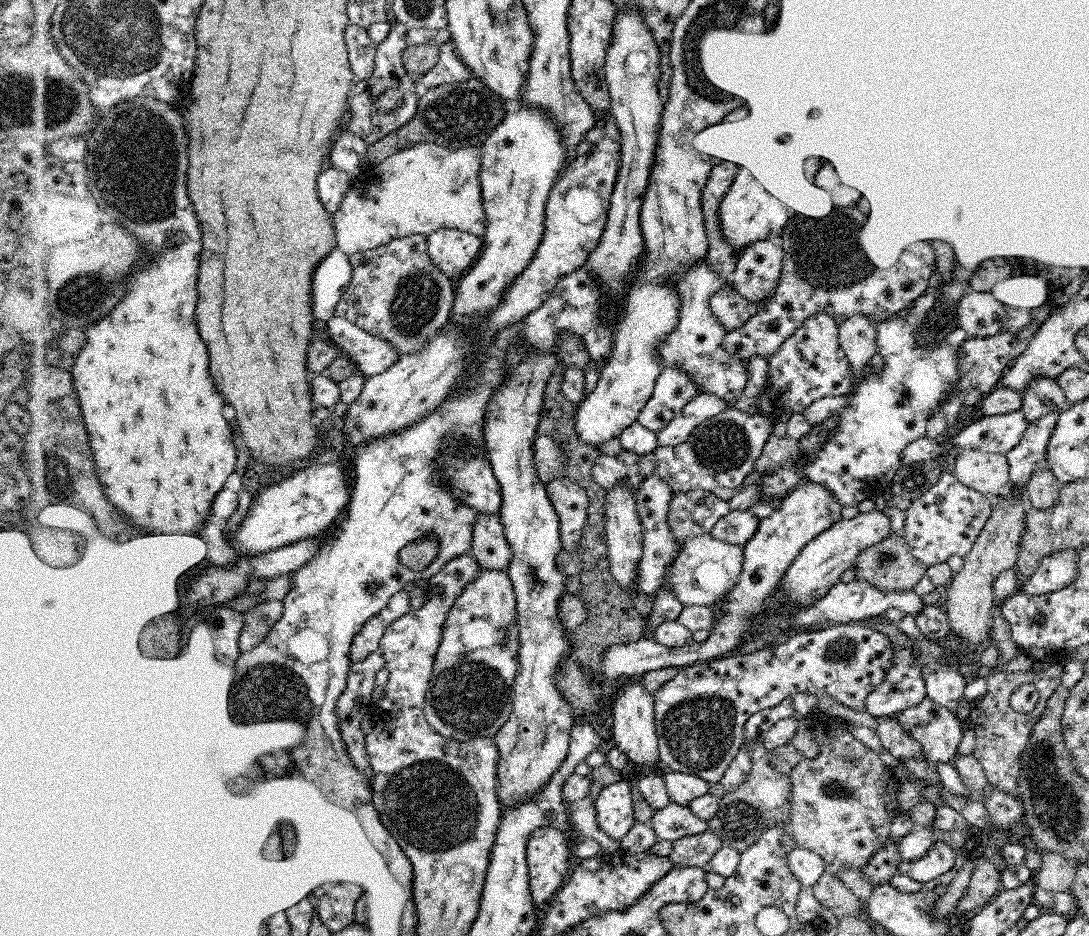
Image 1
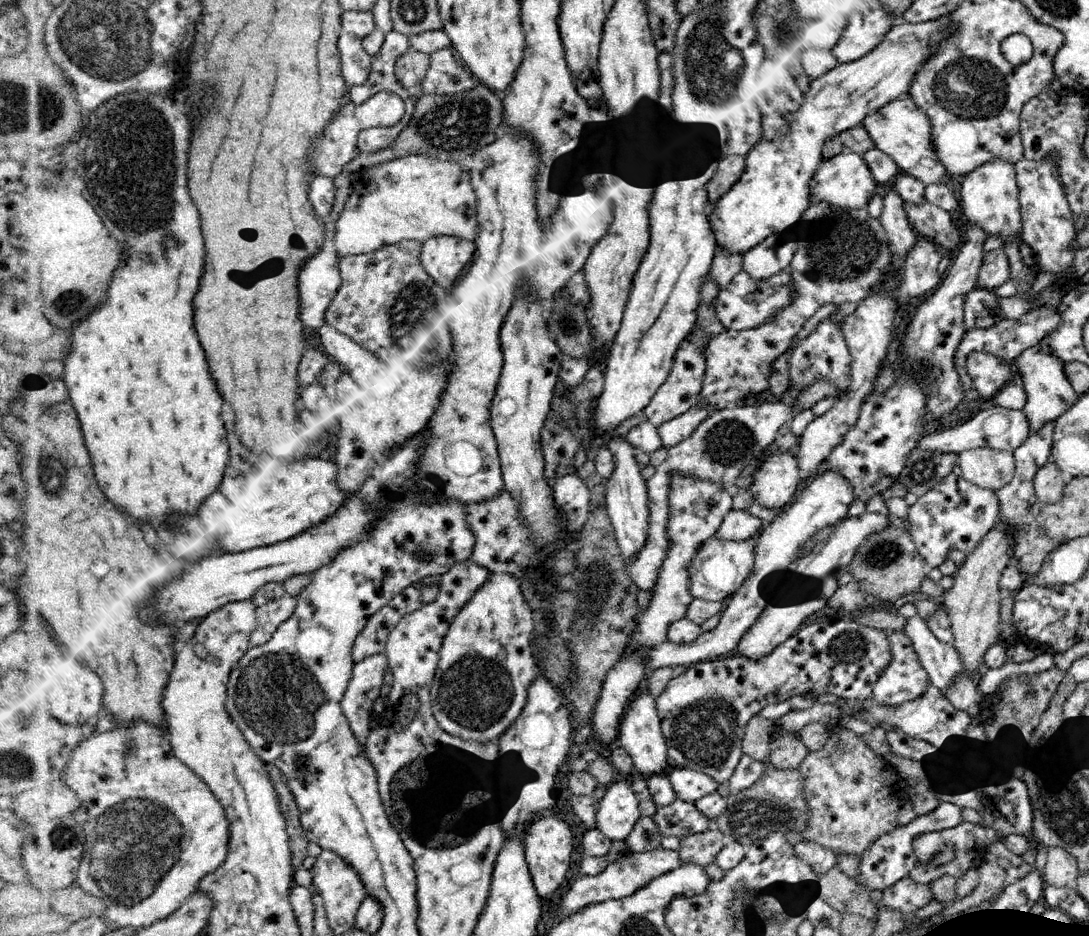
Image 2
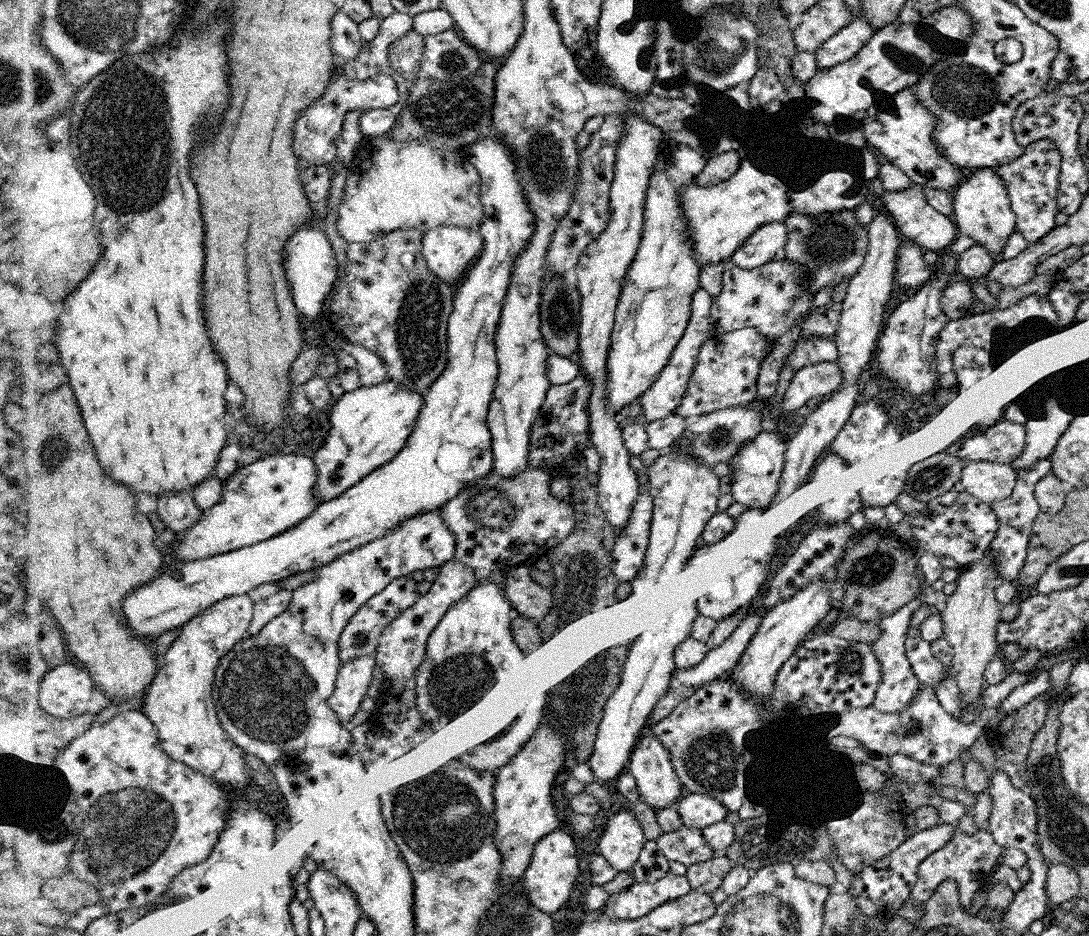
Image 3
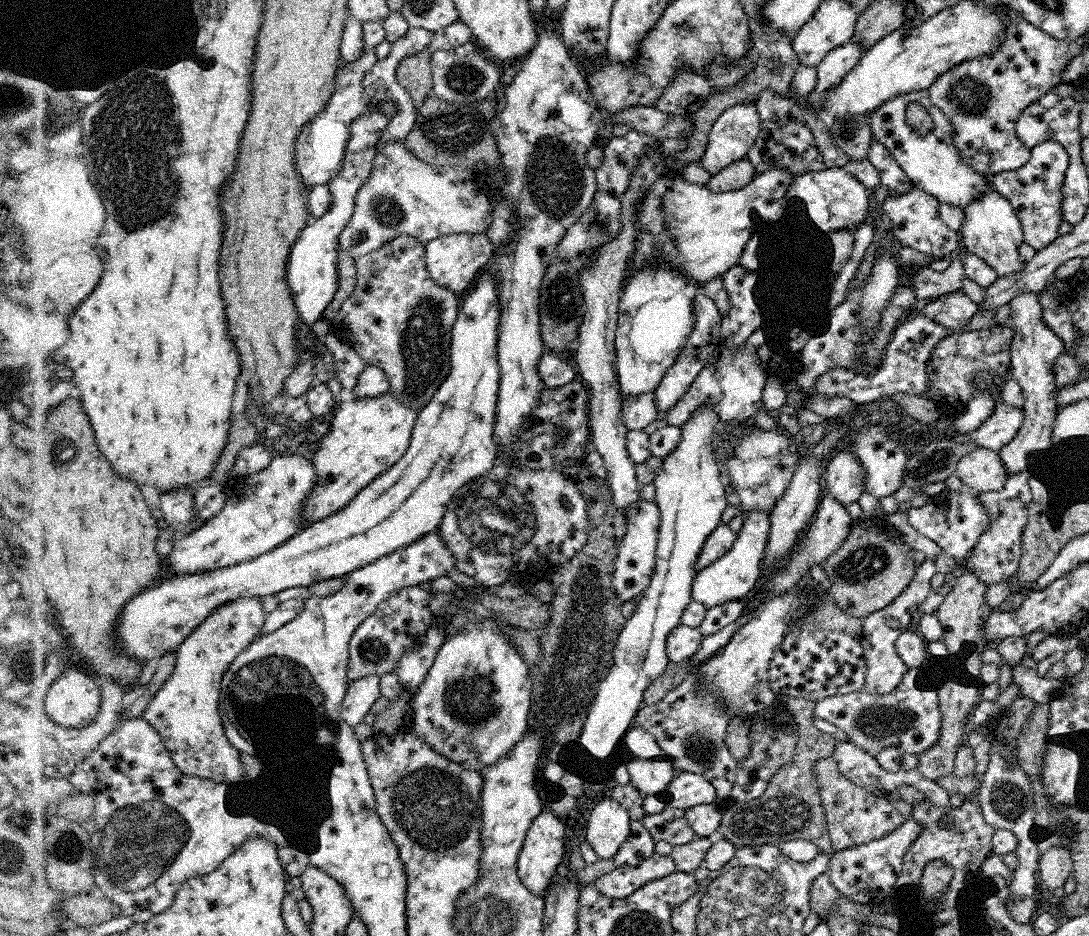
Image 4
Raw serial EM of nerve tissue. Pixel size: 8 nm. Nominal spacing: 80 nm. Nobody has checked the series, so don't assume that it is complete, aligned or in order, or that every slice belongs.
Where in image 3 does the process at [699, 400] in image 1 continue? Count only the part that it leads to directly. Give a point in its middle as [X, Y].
[664, 434]

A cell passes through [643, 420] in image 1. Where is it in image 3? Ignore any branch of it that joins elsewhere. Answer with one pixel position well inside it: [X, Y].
[661, 399]

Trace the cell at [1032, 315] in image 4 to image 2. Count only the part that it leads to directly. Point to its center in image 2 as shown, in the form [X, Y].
[1050, 394]

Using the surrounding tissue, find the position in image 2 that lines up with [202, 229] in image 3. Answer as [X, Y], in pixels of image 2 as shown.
[205, 248]

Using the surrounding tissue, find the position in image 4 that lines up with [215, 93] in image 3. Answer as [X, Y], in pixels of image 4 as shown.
[226, 110]

